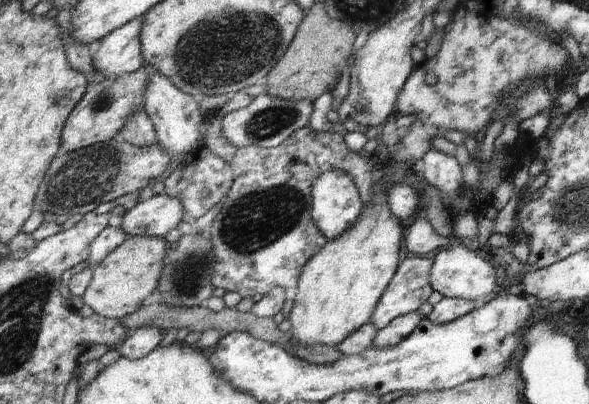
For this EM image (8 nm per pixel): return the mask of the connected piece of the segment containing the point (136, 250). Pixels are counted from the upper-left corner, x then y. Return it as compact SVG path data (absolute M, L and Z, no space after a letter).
M129 237L101 264L95 266L92 283L83 297L84 304L90 307L94 313L118 321L134 314L144 307L146 298L152 296L158 289L169 250L166 238Z

